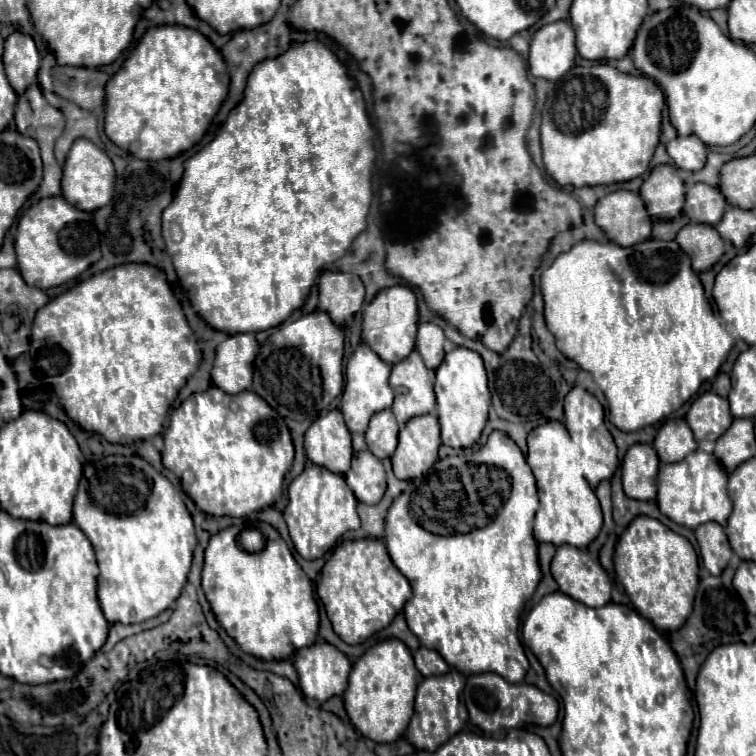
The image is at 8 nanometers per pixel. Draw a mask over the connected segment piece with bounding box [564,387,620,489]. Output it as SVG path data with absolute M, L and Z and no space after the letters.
M574 387L564 399L564 425L568 433L576 433L580 443L580 463L584 469L584 477L588 479L590 487L596 489L596 485L604 479L610 479L619 467L618 449L610 435L610 431L604 425L604 409L602 405L582 387Z

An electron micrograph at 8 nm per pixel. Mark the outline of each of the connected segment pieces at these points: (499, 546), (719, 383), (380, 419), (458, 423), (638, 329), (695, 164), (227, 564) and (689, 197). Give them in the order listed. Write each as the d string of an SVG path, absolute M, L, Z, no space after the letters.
M492 431L488 443L482 445L480 451L472 453L472 461L502 467L512 477L512 497L504 503L498 517L484 529L474 529L466 535L432 535L412 521L408 513L408 497L400 495L388 509L386 547L394 565L412 585L414 597L406 603L404 615L410 631L420 639L420 643L436 649L450 667L464 675L492 671L504 677L508 683L520 683L528 671L528 659L518 639L518 615L524 603L534 595L542 577L538 565L538 543L532 535L532 523L538 509L536 479L518 445L502 431Z
M720 373L714 381L714 393L720 393L720 397L726 397L728 391L730 391L730 377L726 373Z
M384 409L370 419L366 431L366 443L370 453L376 455L378 459L392 457L398 445L398 423L390 409Z
M456 347L450 351L442 365L436 369L436 401L438 401L438 419L442 427L442 443L454 449L472 447L478 443L480 433L488 421L490 407L490 391L486 381L486 369L482 357L476 351Z
M588 239L580 241L570 251L558 255L556 261L546 271L542 271L540 291L542 291L542 297L544 297L544 319L546 319L546 325L548 325L550 333L556 339L556 347L564 353L564 357L568 357L570 361L576 361L584 371L592 373L594 381L598 383L598 387L602 389L602 393L608 401L608 407L610 407L608 419L612 421L612 425L616 425L620 431L626 431L626 433L638 431L646 425L660 423L670 413L680 409L692 395L698 393L698 389L704 381L710 381L712 377L718 375L720 365L726 361L726 357L728 357L728 353L734 345L734 337L716 319L716 315L712 311L712 305L704 295L702 283L690 267L688 255L680 249L680 245L676 245L676 241L648 239L648 241L642 241L642 243L638 243L634 247L628 247L628 249L622 249L620 245L614 245L614 243L598 243L598 241L588 241Z
M696 135L676 137L666 147L668 147L668 155L674 159L678 169L700 171L706 165L708 149Z
M258 522L257 527L266 538L264 549L258 553L248 553L238 545L240 527L236 525L216 533L210 539L202 571L202 589L216 615L216 621L244 653L260 661L280 661L280 657L292 659L292 653L296 653L296 649L302 649L304 645L314 645L318 639L318 605L314 597L313 583L300 569L276 529L264 522Z
M696 183L688 189L686 193L686 205L684 205L684 215L692 223L706 223L706 225L716 225L720 217L724 215L726 199L720 193L720 189L704 183Z

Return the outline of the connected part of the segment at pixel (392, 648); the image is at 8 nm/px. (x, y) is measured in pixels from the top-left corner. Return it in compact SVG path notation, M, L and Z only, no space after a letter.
M386 639L370 647L352 667L344 705L356 731L376 743L392 743L404 735L414 713L418 671L408 647L398 639Z

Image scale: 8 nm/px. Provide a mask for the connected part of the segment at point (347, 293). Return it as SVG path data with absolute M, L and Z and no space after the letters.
M322 273L318 283L318 309L324 309L336 321L336 325L344 325L354 313L362 309L364 303L364 285L360 277L350 273Z

